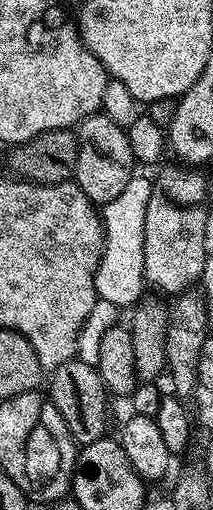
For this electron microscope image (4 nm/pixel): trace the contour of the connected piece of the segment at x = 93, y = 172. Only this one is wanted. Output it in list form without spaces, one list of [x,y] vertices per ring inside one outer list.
[[[96,114],[87,116],[77,125],[79,149],[77,150],[77,166],[73,177],[91,203],[104,206],[117,198],[127,186],[136,171],[137,163],[129,146],[127,129],[117,126],[113,118]]]

